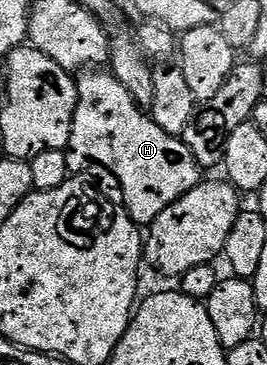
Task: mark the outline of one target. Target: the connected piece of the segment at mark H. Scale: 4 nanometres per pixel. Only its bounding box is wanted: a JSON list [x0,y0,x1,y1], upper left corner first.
[67,71,202,227]

